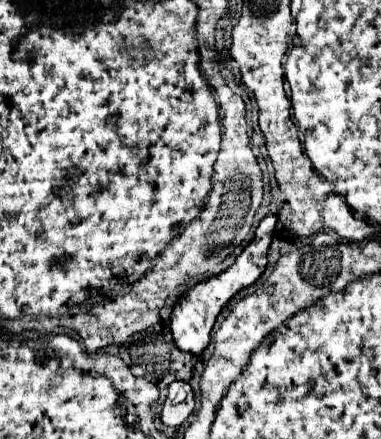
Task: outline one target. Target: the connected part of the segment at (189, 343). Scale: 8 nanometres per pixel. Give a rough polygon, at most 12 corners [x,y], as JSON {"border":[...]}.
{"border":[[267,215],[237,261],[173,307],[181,351],[201,355],[225,303],[265,271],[277,215]]}

